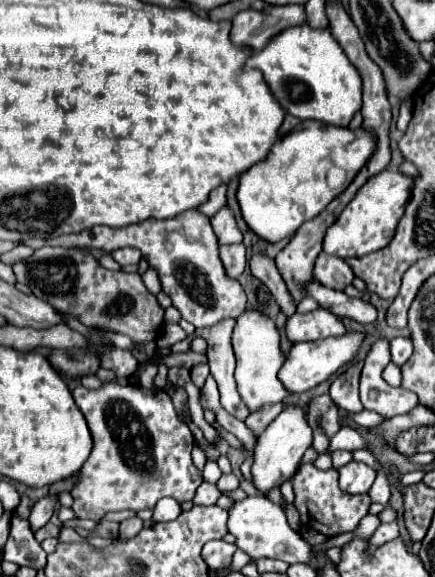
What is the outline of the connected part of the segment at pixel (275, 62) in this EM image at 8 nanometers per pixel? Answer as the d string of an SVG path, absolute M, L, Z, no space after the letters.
M307 24L284 29L274 35L264 49L254 51L248 67L262 71L272 95L288 115L298 119L316 119L328 125L348 125L362 107L362 79L346 53L332 37L330 27L312 29Z

